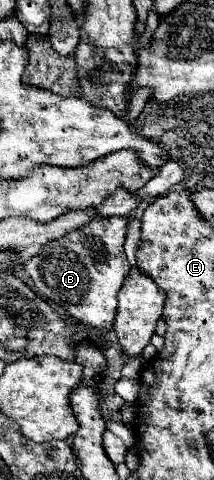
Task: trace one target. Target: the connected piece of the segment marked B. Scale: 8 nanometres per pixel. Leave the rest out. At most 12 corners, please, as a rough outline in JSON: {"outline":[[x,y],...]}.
{"outline":[[93,218],[23,264],[37,292],[109,332],[127,218]]}

